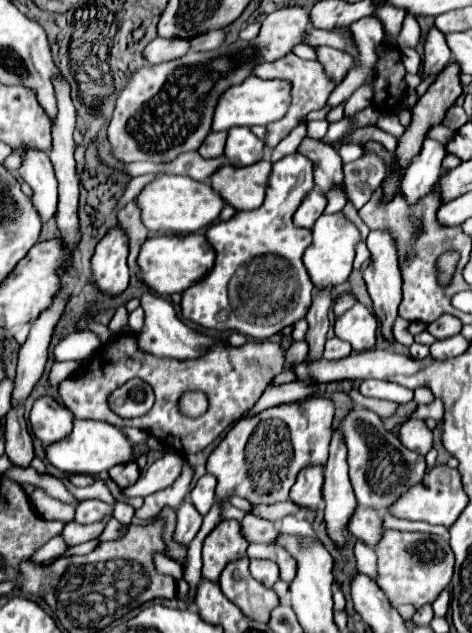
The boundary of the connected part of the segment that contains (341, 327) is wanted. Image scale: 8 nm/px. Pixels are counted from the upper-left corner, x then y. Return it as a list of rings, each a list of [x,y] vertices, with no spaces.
[[[356,304],[336,320],[334,332],[340,340],[348,342],[354,352],[370,350],[378,338],[378,320],[364,304]]]

